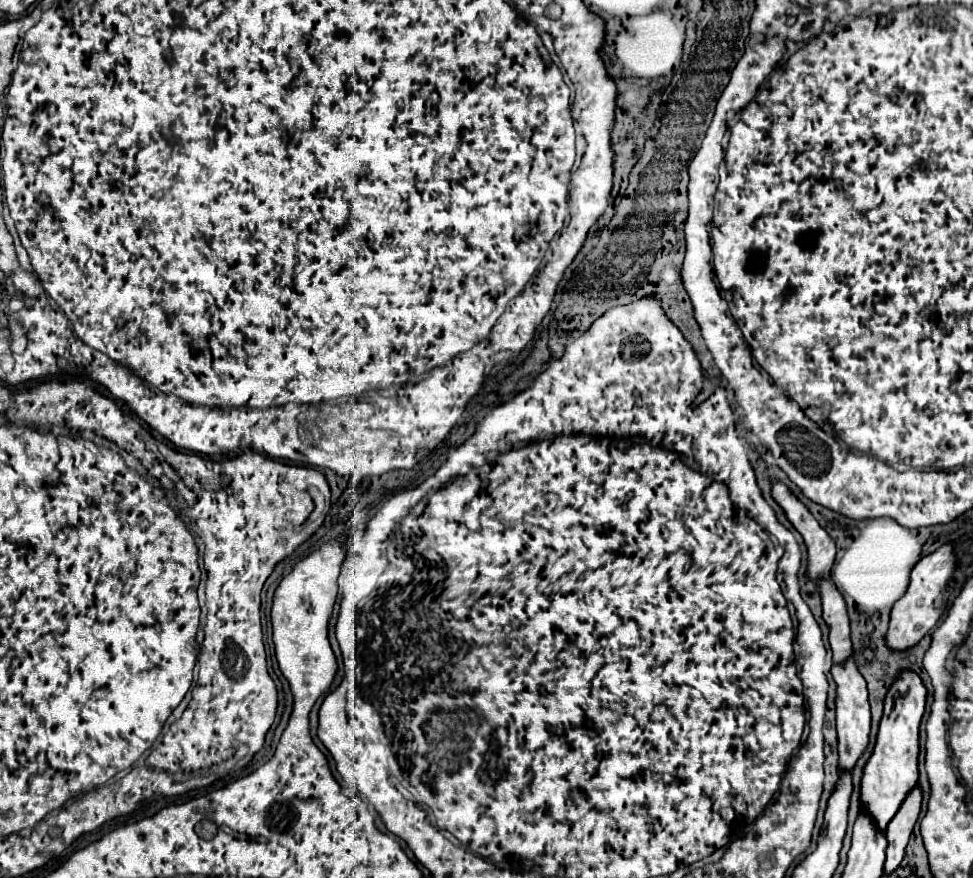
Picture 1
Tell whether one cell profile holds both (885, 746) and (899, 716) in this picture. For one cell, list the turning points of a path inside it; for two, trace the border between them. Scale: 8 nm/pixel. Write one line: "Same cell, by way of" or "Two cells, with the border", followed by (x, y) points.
Same cell, by way of (894, 742)

